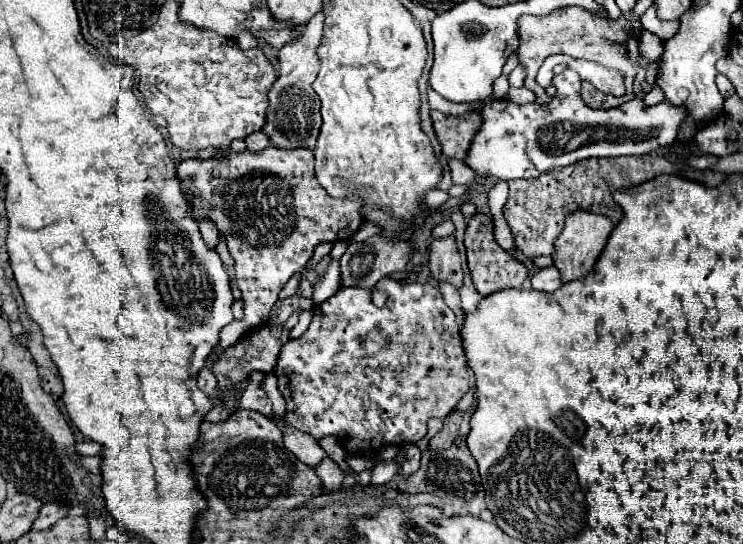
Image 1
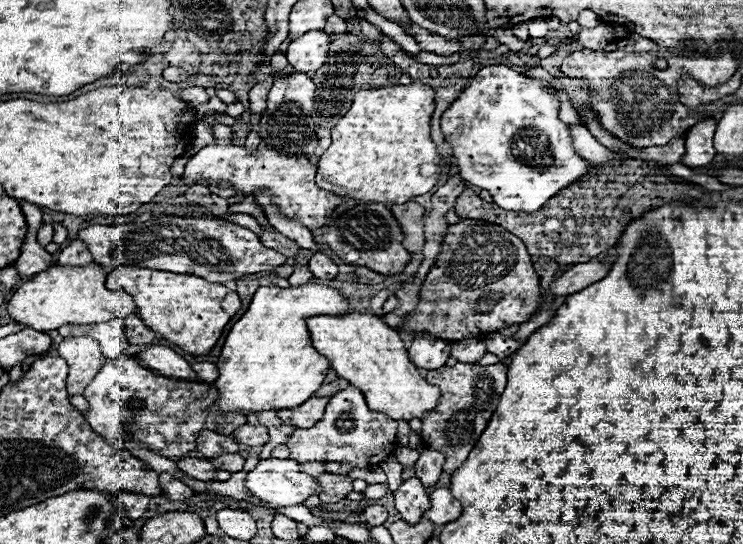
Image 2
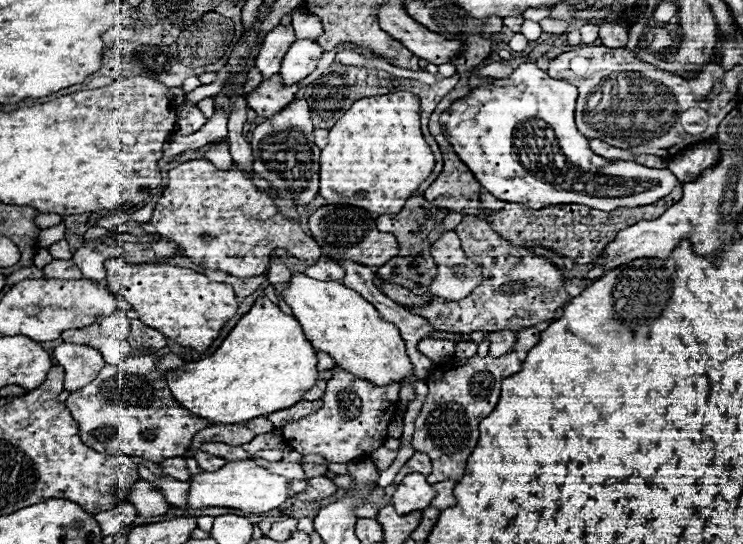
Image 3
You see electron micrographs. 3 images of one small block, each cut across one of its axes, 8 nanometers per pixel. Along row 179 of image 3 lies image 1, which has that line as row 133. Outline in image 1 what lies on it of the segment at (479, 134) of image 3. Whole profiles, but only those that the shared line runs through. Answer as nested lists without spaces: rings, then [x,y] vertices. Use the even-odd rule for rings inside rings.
[[[564,70],[562,74],[554,76],[556,94],[548,104],[516,104],[510,100],[490,100],[482,106],[482,126],[476,132],[464,164],[470,166],[478,176],[496,176],[498,180],[514,180],[514,178],[538,178],[550,170],[572,166],[586,158],[602,158],[602,156],[626,156],[626,154],[648,154],[660,146],[670,146],[678,134],[678,122],[684,118],[684,110],[670,106],[666,100],[656,106],[644,106],[642,98],[632,98],[618,108],[610,110],[592,110],[584,104],[580,96],[582,78],[572,72]]]

